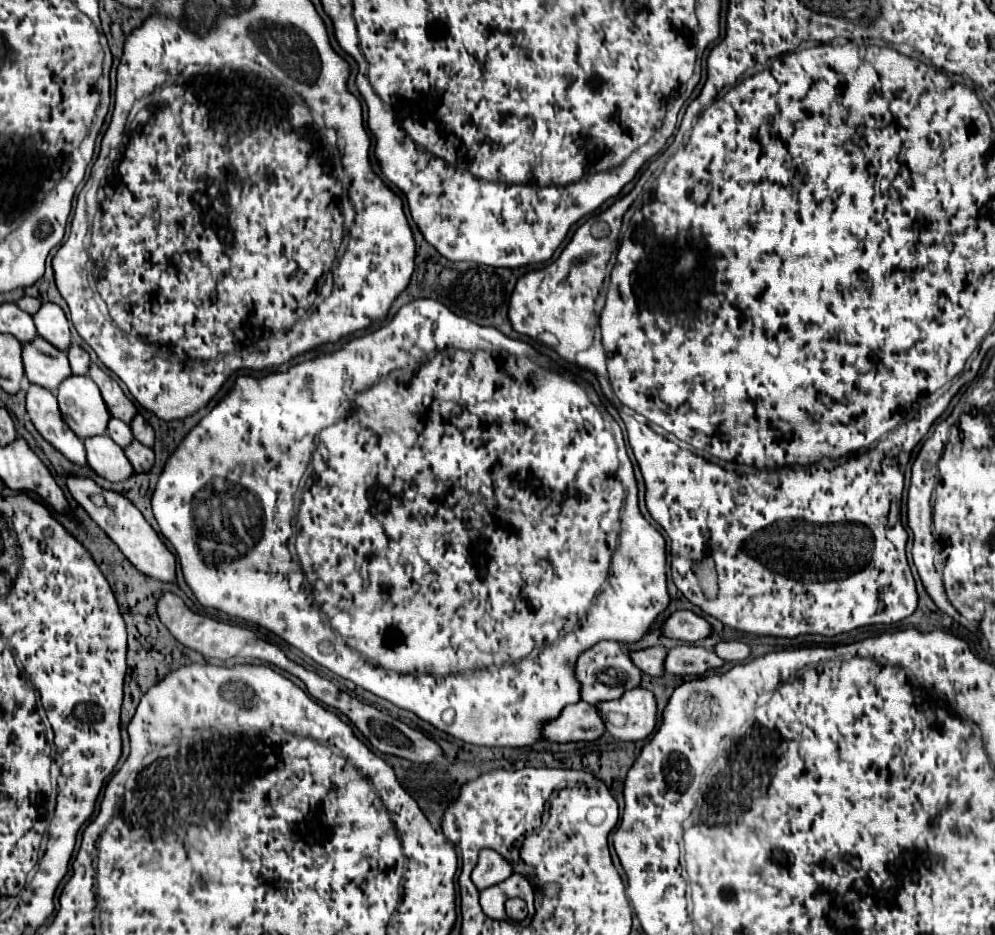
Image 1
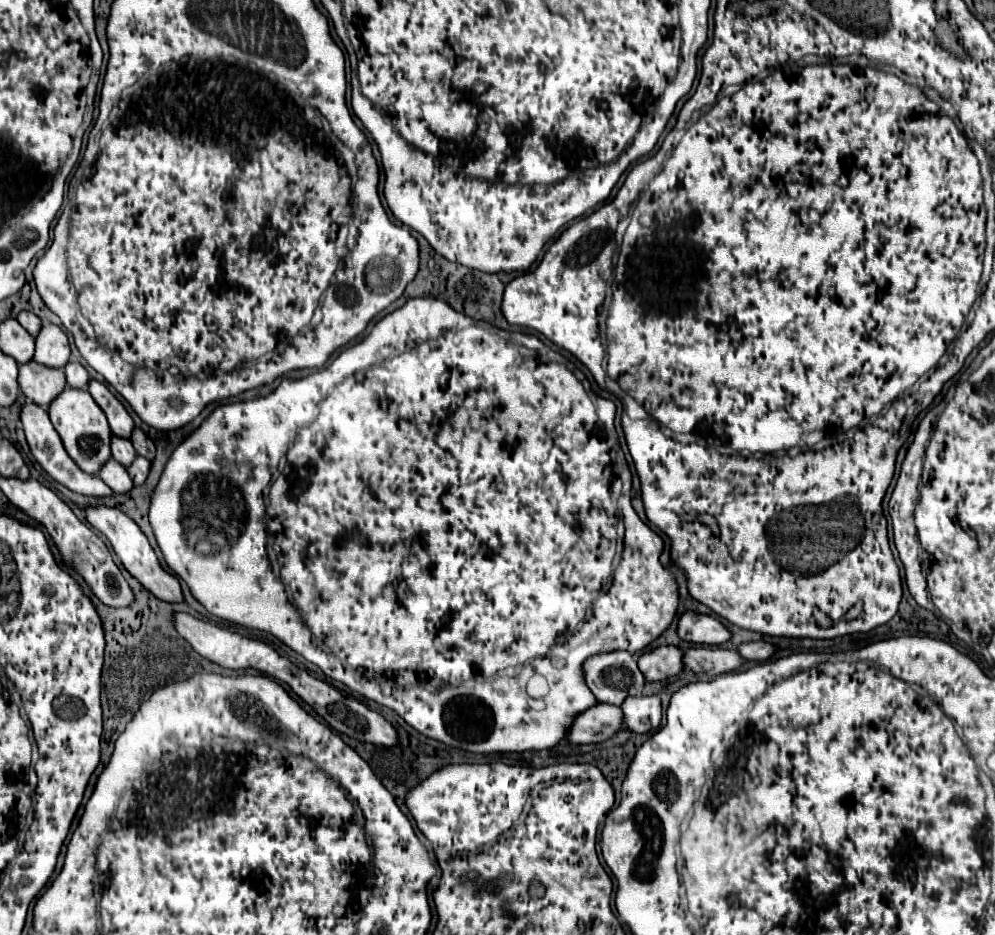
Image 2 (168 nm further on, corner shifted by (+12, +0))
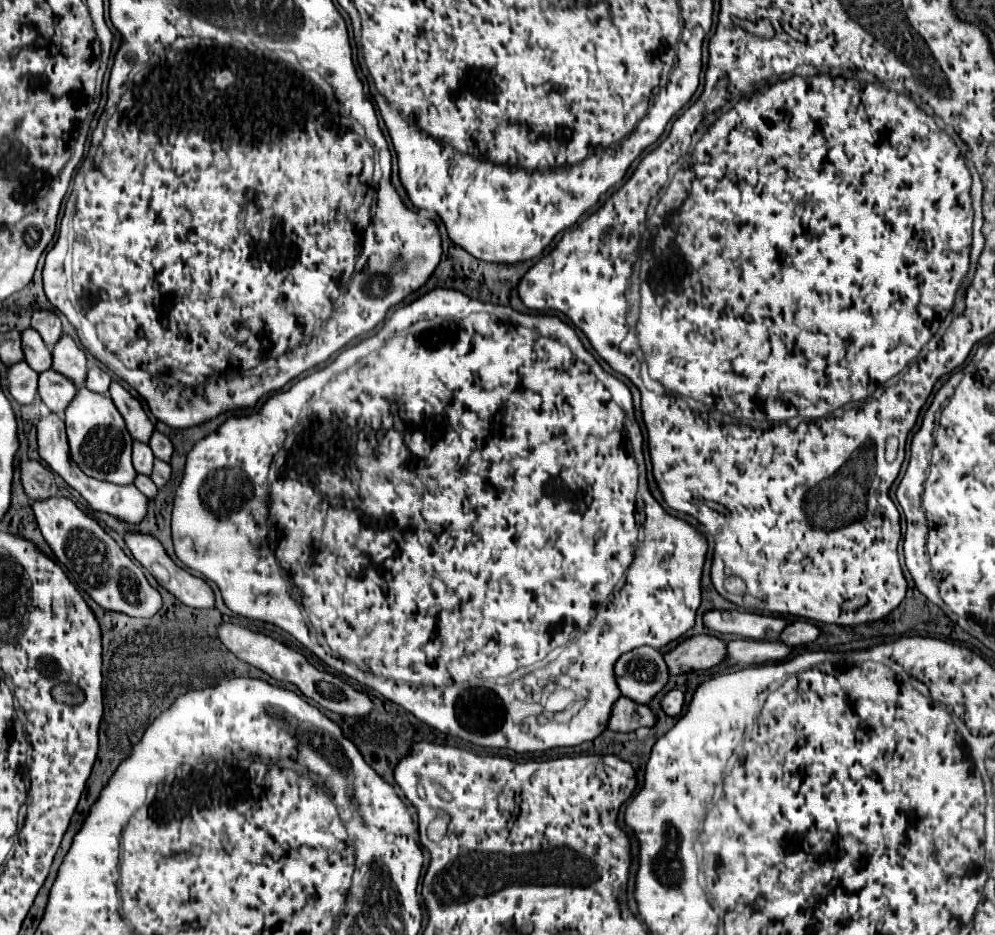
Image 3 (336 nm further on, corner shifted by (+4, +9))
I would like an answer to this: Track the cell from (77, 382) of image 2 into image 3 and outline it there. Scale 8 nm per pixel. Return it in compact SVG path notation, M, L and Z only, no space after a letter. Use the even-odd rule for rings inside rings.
M90 367L88 369L88 379L86 379L86 387L94 393L108 393L110 389L110 375L106 371L102 371L100 367Z

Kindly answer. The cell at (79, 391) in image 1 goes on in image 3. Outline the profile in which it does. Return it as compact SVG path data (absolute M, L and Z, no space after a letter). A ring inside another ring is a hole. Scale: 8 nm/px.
M80 389L66 409L66 433L74 463L90 477L114 485L130 485L138 475L132 465L132 437L118 409L108 395Z

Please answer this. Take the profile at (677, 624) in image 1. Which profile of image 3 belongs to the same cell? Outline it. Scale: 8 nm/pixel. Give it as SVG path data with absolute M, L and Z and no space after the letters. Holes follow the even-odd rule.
M708 611L704 625L718 633L732 633L746 639L778 639L790 621L784 617L748 613L748 611Z

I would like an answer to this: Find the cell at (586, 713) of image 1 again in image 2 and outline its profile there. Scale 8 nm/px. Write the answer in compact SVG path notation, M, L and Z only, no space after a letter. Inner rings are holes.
M598 704L584 710L570 724L566 740L572 744L596 744L612 738L622 726L622 710L610 704Z

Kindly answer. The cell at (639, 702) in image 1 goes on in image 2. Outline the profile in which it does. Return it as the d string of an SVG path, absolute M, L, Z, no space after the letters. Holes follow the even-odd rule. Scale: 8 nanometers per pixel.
M636 696L626 698L622 704L624 728L634 734L656 730L662 722L662 708L658 696Z

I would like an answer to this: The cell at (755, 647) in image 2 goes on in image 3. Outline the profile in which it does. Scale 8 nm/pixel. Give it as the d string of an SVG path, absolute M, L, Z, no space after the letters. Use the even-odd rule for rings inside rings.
M794 621L792 625L788 625L782 633L780 633L780 641L788 643L790 647L802 645L802 643L810 643L816 641L820 635L820 627L816 627L810 621Z

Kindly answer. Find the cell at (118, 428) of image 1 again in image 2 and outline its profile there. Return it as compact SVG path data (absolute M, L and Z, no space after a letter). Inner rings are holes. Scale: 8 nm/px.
M116 434L110 436L110 448L112 448L114 458L116 458L122 466L130 466L130 462L132 462L134 456L136 456L136 450L132 448L132 442L126 440L126 438L118 438Z

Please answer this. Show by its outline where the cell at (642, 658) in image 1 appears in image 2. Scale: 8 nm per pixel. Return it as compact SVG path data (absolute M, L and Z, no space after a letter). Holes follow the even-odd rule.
M660 646L650 652L644 652L638 658L638 668L646 676L648 682L664 680L668 676L676 676L682 670L682 650L676 646Z

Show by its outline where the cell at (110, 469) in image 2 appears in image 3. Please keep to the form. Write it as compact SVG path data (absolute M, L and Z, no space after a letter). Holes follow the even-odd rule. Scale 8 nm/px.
M138 475L136 481L134 481L134 485L136 485L136 487L138 487L146 497L156 497L156 493L158 493L158 487L150 481L150 477Z

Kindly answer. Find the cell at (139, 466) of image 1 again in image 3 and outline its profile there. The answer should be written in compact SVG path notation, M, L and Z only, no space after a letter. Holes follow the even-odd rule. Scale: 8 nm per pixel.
M156 459L156 461L154 461L154 471L152 471L152 481L156 483L158 489L162 489L162 487L168 483L170 475L172 475L170 465L164 463L164 461L160 461L160 459Z

